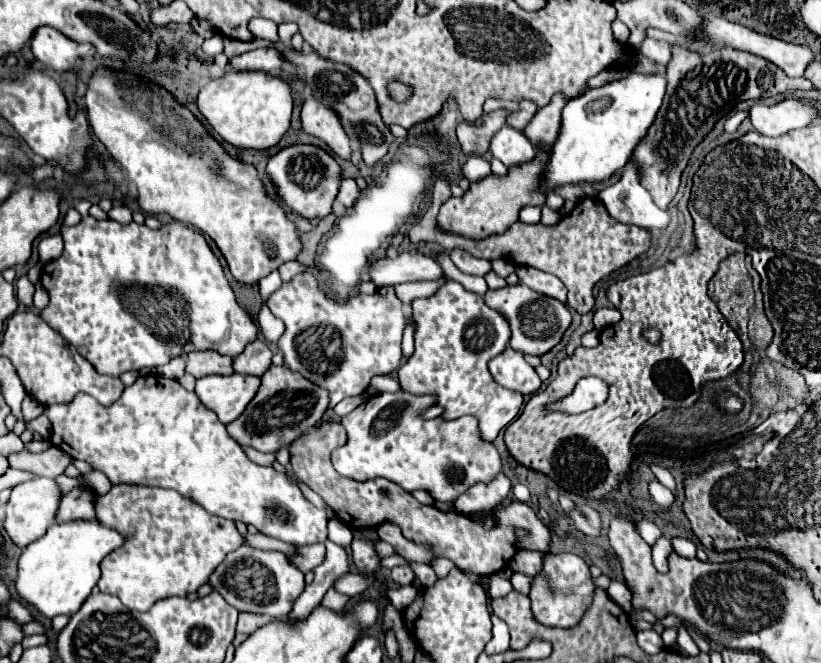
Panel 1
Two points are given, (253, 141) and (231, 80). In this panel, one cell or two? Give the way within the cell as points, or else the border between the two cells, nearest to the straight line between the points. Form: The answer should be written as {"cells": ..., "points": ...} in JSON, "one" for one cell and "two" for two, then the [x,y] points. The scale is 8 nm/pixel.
{"cells":"one","points":[[237,123]]}

